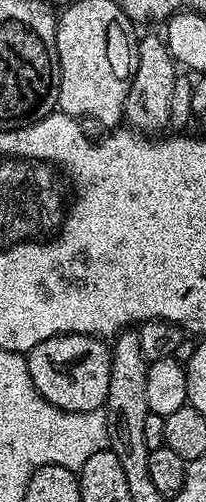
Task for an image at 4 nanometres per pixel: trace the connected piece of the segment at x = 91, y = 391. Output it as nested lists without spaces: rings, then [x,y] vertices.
[[[55,335],[34,345],[26,358],[38,393],[50,401],[50,405],[73,412],[98,411],[107,404],[112,353],[103,338],[94,335]]]

